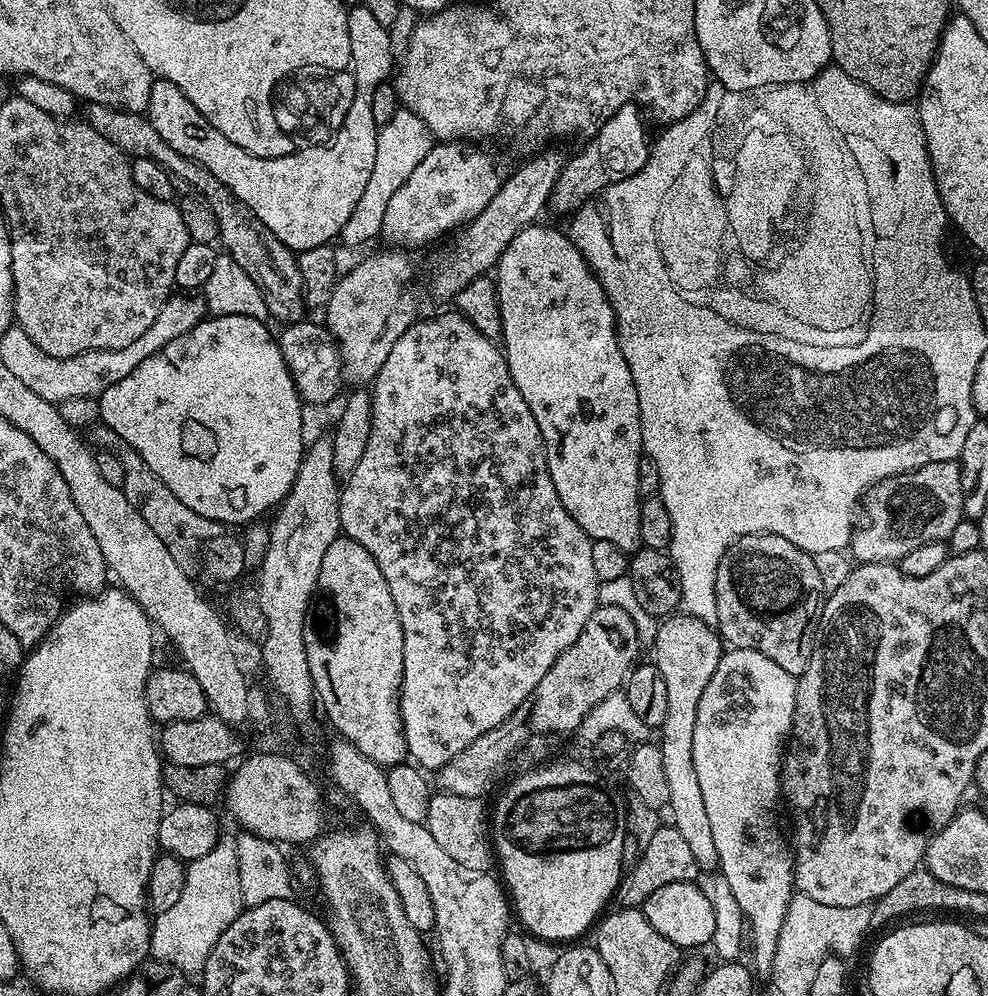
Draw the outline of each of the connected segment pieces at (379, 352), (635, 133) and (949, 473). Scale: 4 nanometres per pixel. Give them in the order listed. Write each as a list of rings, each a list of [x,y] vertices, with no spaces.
[[[388,250],[392,252],[376,252],[365,260],[360,260],[348,273],[346,271],[339,277],[330,296],[327,307],[323,309],[323,319],[334,340],[339,345],[340,358],[343,364],[343,379],[352,386],[368,386],[375,380],[378,370],[382,370],[382,362],[390,354],[390,346],[406,334],[411,324],[418,319],[416,304],[412,301],[410,293],[404,289],[404,284],[412,280],[412,260],[407,251]]]
[[[639,104],[622,106],[622,110],[613,114],[597,132],[591,133],[587,141],[589,144],[577,156],[569,155],[565,159],[562,174],[558,174],[548,198],[551,211],[567,217],[593,196],[606,190],[606,186],[622,182],[622,178],[630,178],[638,174],[638,170],[642,170],[650,151],[650,135],[648,136],[648,128],[644,125],[643,115],[645,113]]]
[[[955,460],[946,462],[930,462],[921,468],[915,468],[909,472],[903,472],[897,476],[888,476],[882,482],[878,482],[873,488],[868,489],[867,499],[876,500],[864,512],[864,525],[857,527],[852,533],[850,556],[853,561],[862,564],[874,562],[899,562],[906,554],[916,550],[924,543],[947,541],[950,530],[958,526],[958,522],[964,519],[962,510],[962,484],[960,482],[960,466]]]

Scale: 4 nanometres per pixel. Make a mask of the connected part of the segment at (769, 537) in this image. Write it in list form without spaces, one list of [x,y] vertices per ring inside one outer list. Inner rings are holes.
[[[755,532],[743,536],[722,554],[714,590],[714,624],[725,645],[758,650],[758,654],[766,654],[770,662],[778,662],[791,676],[799,678],[804,673],[808,657],[803,651],[800,653],[800,643],[808,619],[811,616],[813,619],[824,592],[813,553],[804,552],[778,534]]]

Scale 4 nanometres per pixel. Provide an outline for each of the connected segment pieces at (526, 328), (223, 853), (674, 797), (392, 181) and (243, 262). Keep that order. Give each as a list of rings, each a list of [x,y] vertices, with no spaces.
[[[544,222],[529,224],[506,246],[499,262],[494,269],[498,306],[502,314],[502,351],[508,362],[510,378],[514,378],[514,386],[518,386],[518,394],[526,398],[526,406],[530,406],[530,414],[534,414],[534,422],[538,422],[538,430],[542,434],[546,462],[550,470],[550,478],[554,482],[554,490],[558,490],[558,498],[562,498],[562,506],[582,526],[582,530],[591,540],[614,542],[623,552],[629,554],[641,547],[640,531],[638,530],[638,510],[640,509],[641,495],[638,486],[638,466],[642,459],[642,434],[640,433],[640,411],[638,410],[638,390],[632,381],[630,366],[626,366],[626,358],[622,358],[622,350],[618,346],[616,337],[616,319],[614,310],[608,301],[606,290],[602,290],[602,282],[592,272],[592,268],[582,258],[578,246],[563,231],[556,228],[547,228]]]
[[[222,838],[210,854],[187,865],[182,898],[152,920],[151,959],[166,962],[185,974],[203,973],[206,958],[210,958],[210,950],[214,950],[214,942],[226,934],[226,926],[230,926],[245,907],[236,842],[232,838]]]
[[[673,614],[659,625],[654,648],[654,662],[666,681],[666,722],[662,722],[658,730],[658,747],[662,754],[662,770],[666,770],[666,782],[670,786],[667,806],[667,811],[672,812],[670,824],[690,846],[694,862],[698,862],[702,870],[715,869],[720,855],[714,847],[714,834],[702,799],[698,770],[694,770],[694,722],[698,722],[702,690],[706,690],[710,678],[714,678],[714,670],[718,670],[722,640],[711,623],[687,614]]]
[[[401,107],[399,112],[390,118],[390,122],[379,125],[376,133],[376,153],[374,154],[374,170],[370,170],[370,182],[366,182],[366,190],[362,190],[362,198],[358,198],[358,206],[354,206],[354,214],[342,226],[338,240],[348,248],[356,248],[367,240],[377,239],[382,230],[382,218],[386,215],[386,206],[390,198],[414,174],[418,162],[430,154],[434,137],[426,122],[418,118],[409,108]]]
[[[88,104],[86,110],[86,123],[98,130],[98,134],[102,134],[106,142],[118,146],[118,150],[122,150],[125,157],[150,158],[158,162],[158,166],[162,166],[177,181],[190,186],[189,189],[201,198],[218,221],[219,243],[221,247],[224,246],[225,255],[232,257],[253,279],[260,292],[261,303],[273,321],[276,319],[282,321],[282,324],[289,324],[299,321],[305,315],[303,279],[297,255],[284,243],[279,242],[269,227],[244,202],[234,196],[228,187],[222,185],[205,167],[178,154],[178,150],[174,150],[174,146],[170,146],[170,142],[166,142],[166,138],[162,138],[158,130],[154,130],[147,115],[119,112],[116,108],[101,104]]]

